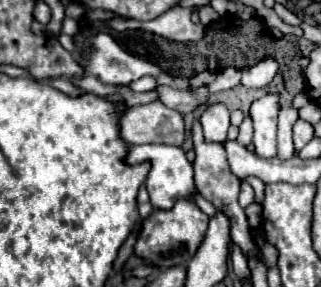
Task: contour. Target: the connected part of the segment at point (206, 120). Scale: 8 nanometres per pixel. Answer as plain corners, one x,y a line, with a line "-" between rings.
208,104
204,114
200,116
200,124
204,130
204,140
206,142
226,142
226,132
230,126
230,112
226,110
224,104

